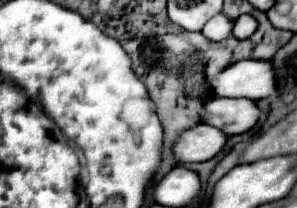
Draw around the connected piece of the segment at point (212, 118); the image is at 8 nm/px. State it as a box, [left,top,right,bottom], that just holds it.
[203,99,261,135]

